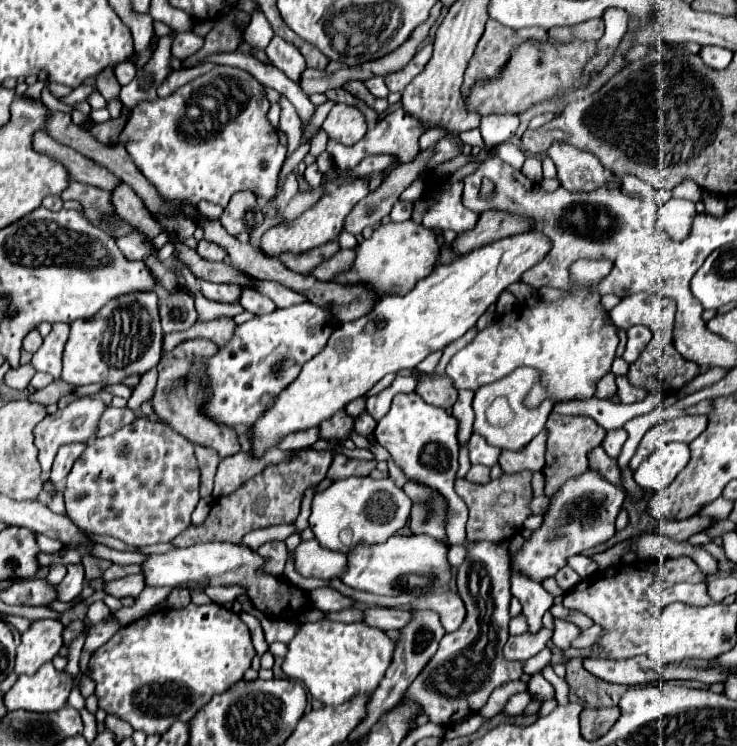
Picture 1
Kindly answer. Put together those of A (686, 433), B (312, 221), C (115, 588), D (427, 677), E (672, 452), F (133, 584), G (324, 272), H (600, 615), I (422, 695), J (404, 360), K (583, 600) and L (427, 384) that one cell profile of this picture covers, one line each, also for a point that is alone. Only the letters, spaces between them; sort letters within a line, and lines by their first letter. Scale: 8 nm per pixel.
A
B
C F
D I
E
G
H K
J
L

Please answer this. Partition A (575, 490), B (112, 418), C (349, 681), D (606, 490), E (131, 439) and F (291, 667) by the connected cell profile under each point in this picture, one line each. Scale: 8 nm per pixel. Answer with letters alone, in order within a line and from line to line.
A D
B
C F
E

